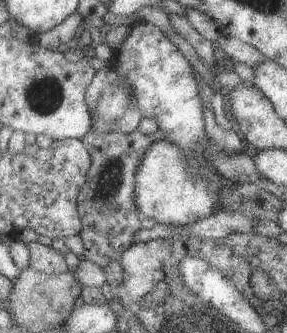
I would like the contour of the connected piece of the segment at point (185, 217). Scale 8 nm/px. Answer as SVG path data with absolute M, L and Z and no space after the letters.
M160 140L152 142L142 160L136 166L134 174L134 206L140 210L142 217L151 218L157 224L186 225L202 220L220 211L220 190L232 188L236 182L220 176L209 161L200 176L186 174L186 162L182 152L166 142Z

